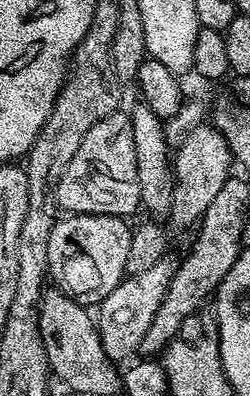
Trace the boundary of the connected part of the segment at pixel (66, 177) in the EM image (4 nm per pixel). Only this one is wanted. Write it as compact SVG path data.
M118 109L103 117L91 129L87 137L71 157L71 165L63 169L63 177L57 186L57 205L62 212L74 215L120 215L129 217L133 210L141 207L139 177L136 176L135 140L132 136L132 123L124 110Z

